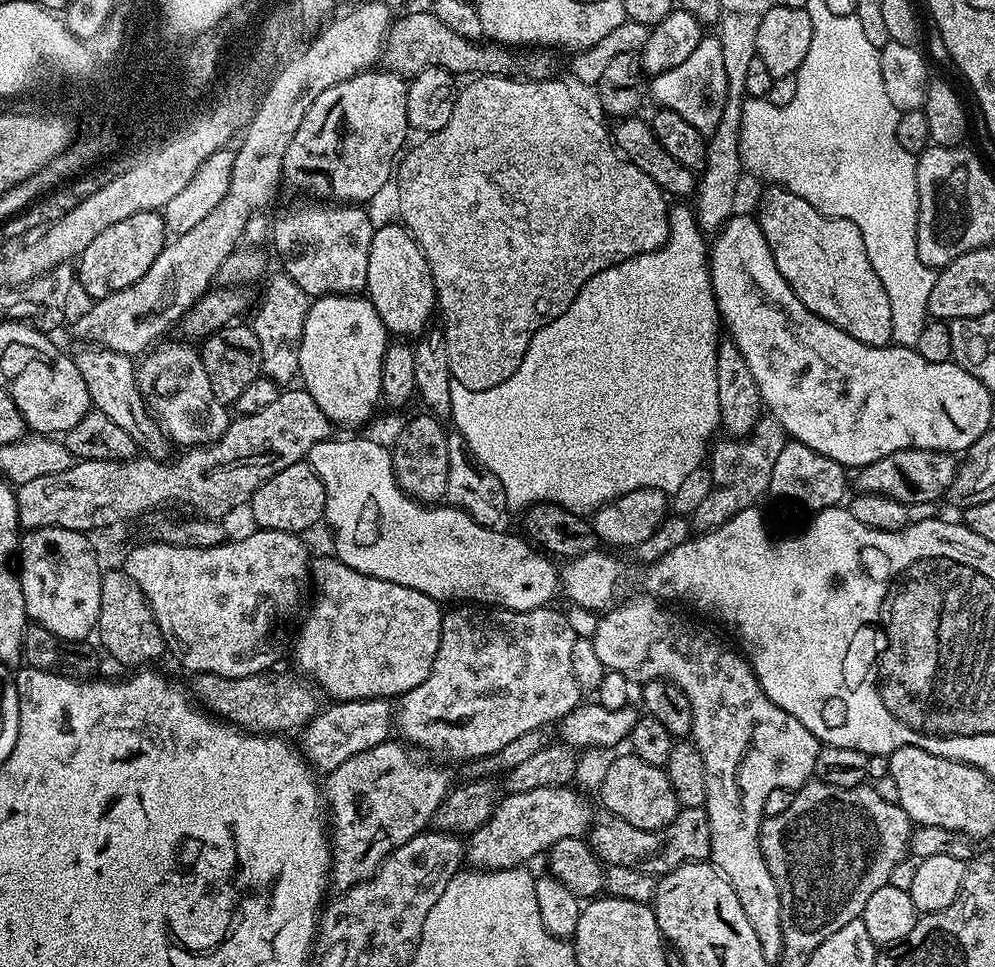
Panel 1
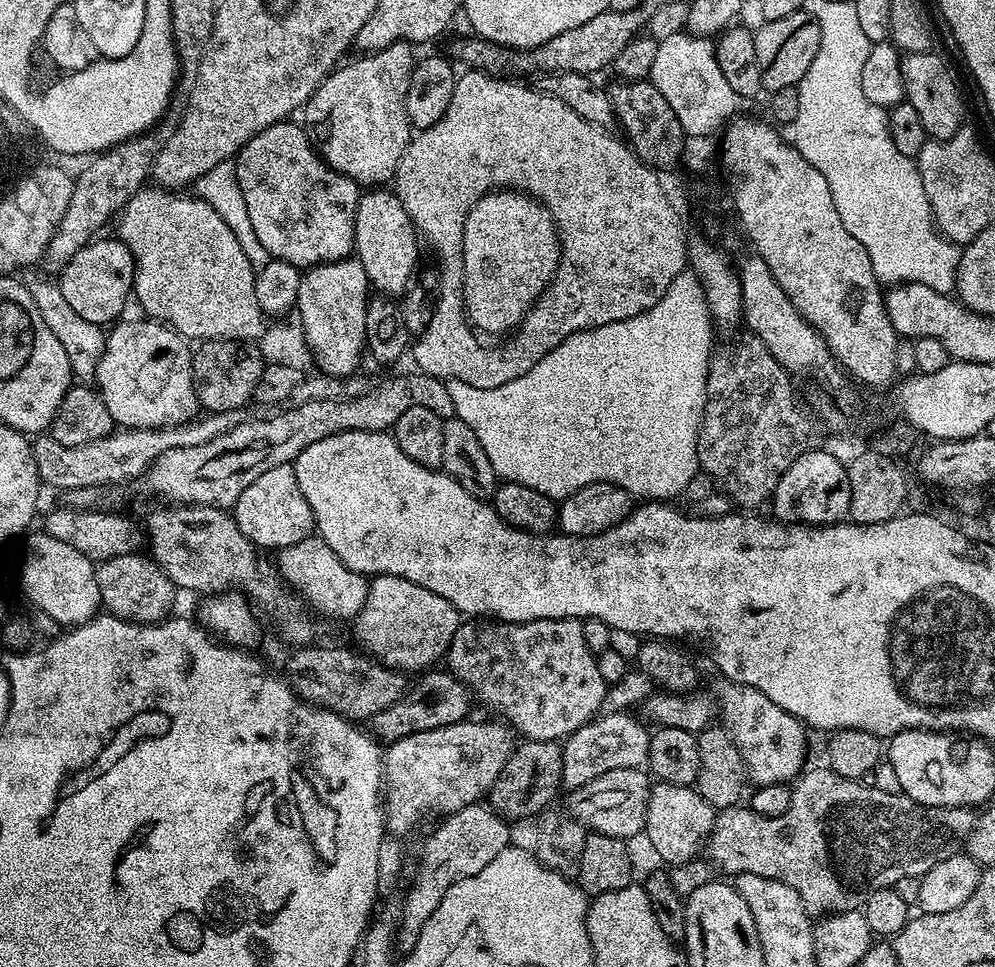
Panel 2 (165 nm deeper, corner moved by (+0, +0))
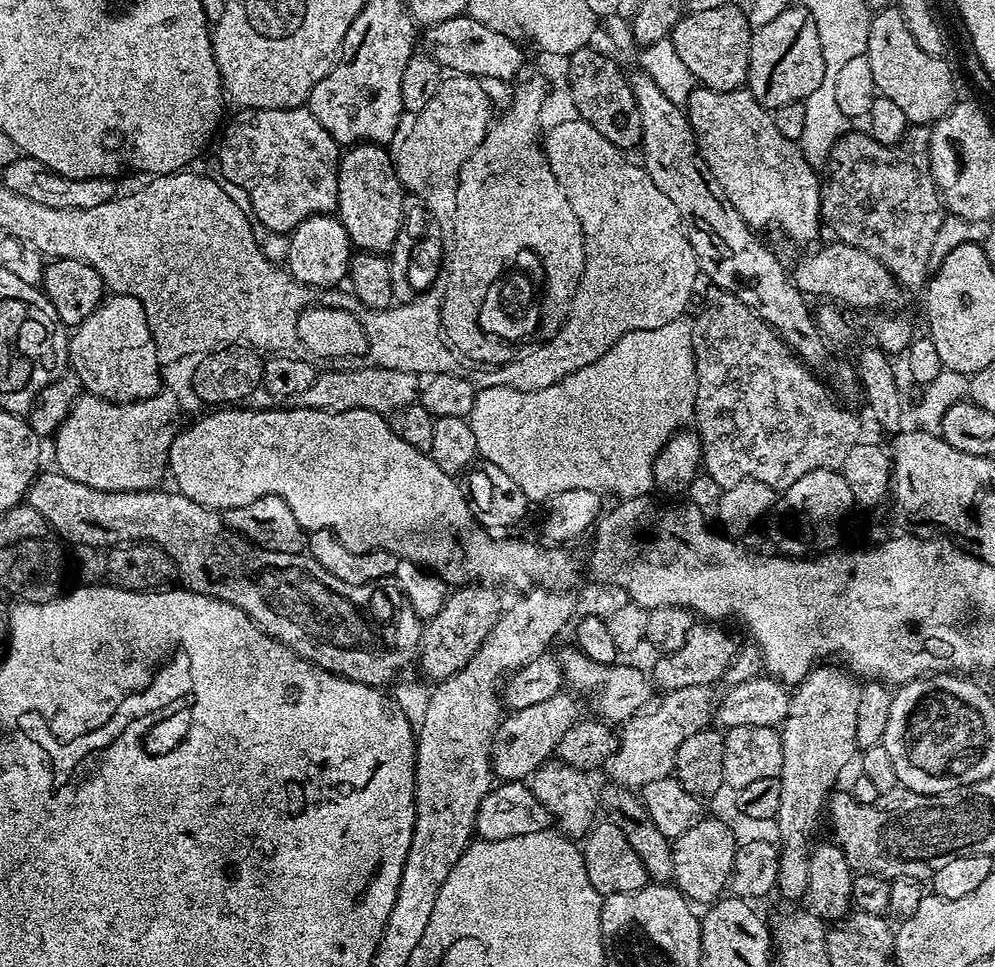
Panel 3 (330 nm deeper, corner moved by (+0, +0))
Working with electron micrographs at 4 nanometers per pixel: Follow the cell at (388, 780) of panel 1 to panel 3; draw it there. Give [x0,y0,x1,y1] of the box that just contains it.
[492,690,576,781]

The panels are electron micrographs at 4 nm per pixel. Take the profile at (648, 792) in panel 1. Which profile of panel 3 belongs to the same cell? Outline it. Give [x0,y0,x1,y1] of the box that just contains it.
[672,819,738,905]

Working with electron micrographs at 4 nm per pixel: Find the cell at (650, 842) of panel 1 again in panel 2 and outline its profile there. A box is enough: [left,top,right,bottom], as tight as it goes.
[706,766,978,917]

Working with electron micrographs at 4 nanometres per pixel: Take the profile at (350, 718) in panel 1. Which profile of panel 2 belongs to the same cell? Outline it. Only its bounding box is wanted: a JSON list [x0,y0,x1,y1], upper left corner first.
[370,670,470,742]

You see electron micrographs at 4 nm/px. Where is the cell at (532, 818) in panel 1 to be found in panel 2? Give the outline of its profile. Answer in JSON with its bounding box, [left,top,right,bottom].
[566,768,650,842]

